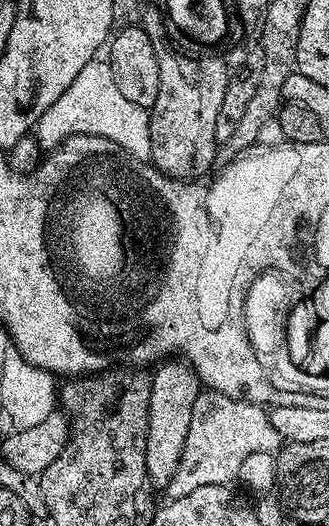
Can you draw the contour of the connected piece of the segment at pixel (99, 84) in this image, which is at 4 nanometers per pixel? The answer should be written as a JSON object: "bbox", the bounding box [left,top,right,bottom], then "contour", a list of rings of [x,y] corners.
{"bbox":[33,58,150,161],"contour":[[[96,58],[83,68],[71,87],[43,112],[33,129],[39,145],[45,150],[58,149],[66,138],[72,135],[97,135],[127,152],[136,161],[150,159],[150,118],[149,110],[127,100],[115,83],[108,61]]]}

